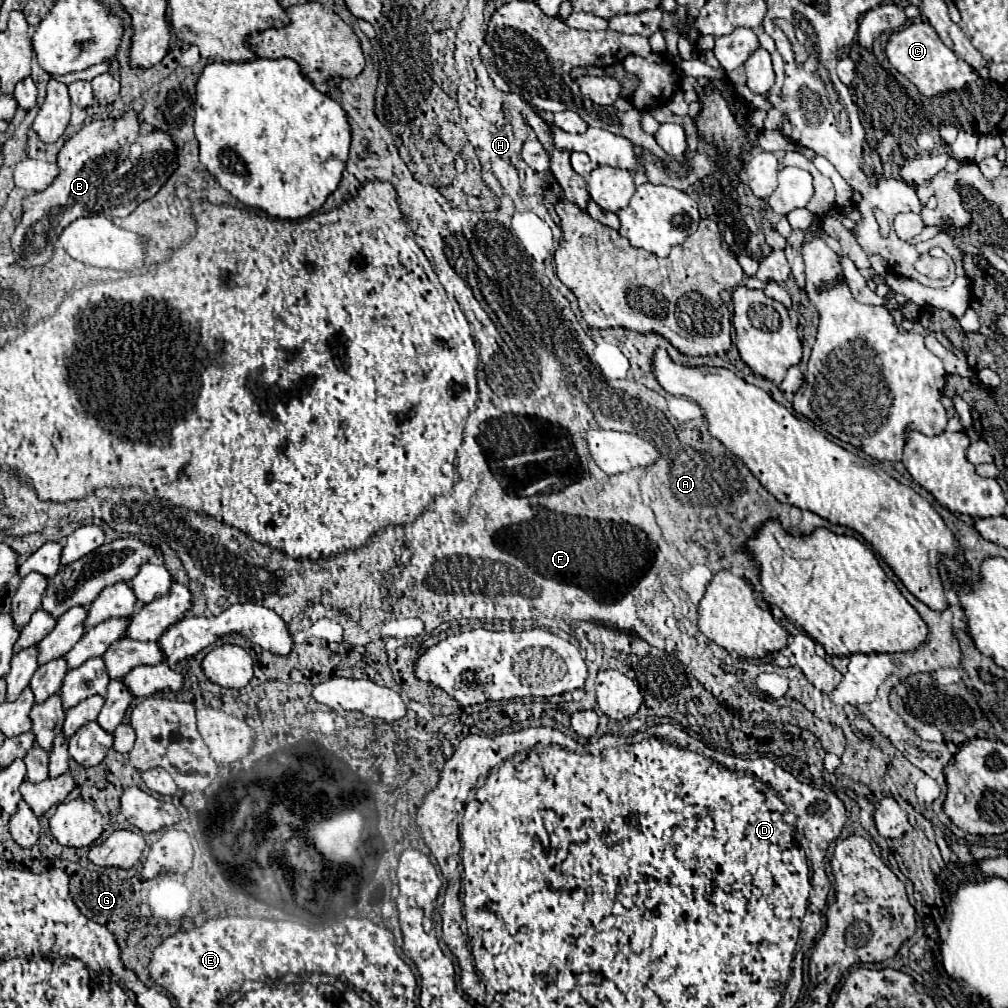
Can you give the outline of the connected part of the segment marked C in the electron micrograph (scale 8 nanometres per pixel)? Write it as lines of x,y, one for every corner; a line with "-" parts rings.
913,23
903,27
897,33
891,33
889,43
887,43
887,59
891,61
891,65
905,75
911,83
917,85
919,93
933,97
937,93
943,91
951,91
951,89
961,89
963,85
975,81
979,77
979,73
971,67
965,65
965,61
961,61
935,33
935,29
929,23

